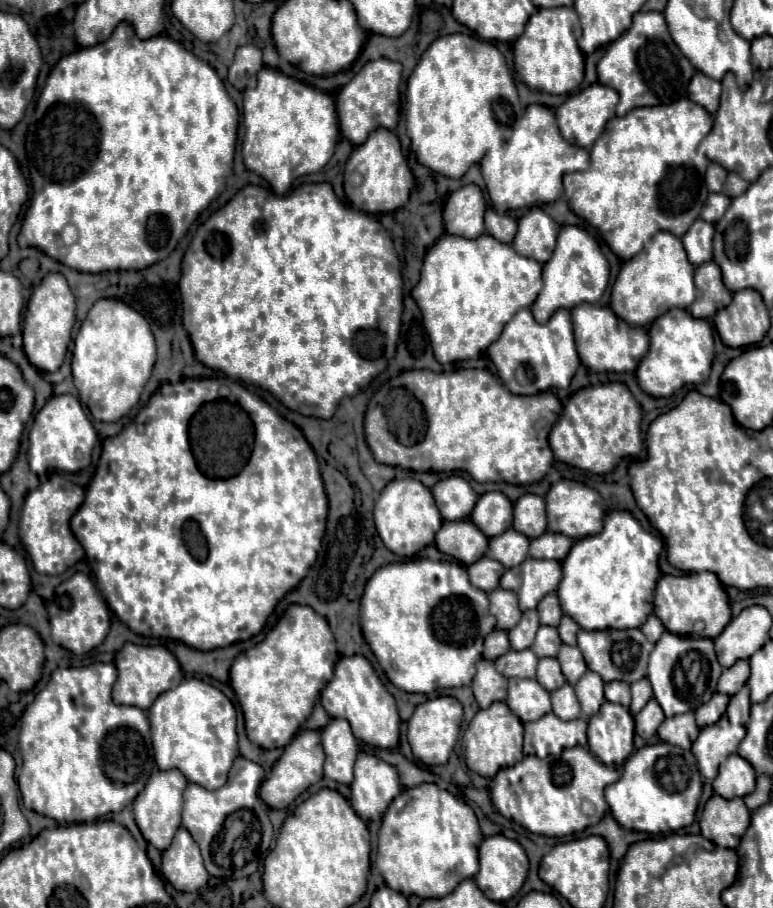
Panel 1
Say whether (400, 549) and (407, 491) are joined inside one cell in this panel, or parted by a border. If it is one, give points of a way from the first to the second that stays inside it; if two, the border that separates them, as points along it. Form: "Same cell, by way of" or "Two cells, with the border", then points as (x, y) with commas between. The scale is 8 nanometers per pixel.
Same cell, by way of (404, 551), (415, 536)

